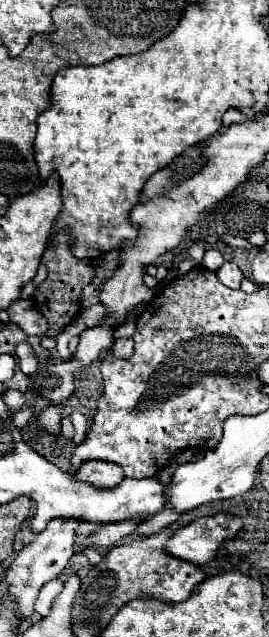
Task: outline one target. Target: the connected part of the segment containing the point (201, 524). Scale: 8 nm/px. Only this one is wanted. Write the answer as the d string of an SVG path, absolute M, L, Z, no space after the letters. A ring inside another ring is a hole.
M225 512L199 518L179 528L167 542L165 550L177 558L203 566L209 560L213 560L217 552L237 536L241 528L241 518Z

